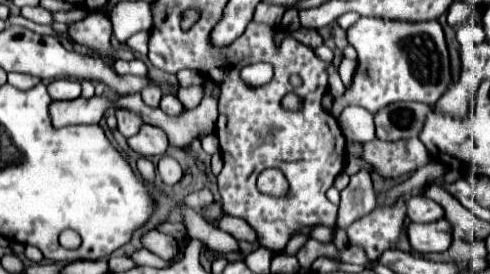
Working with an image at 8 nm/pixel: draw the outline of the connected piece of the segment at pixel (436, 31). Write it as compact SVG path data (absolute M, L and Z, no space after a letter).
M361 17L353 27L347 29L347 43L355 47L359 65L353 83L341 97L333 99L333 117L339 117L347 105L365 107L371 113L395 101L419 101L433 107L451 85L451 73L447 67L449 53L439 53L447 51L447 45L443 29L437 21L403 23Z

